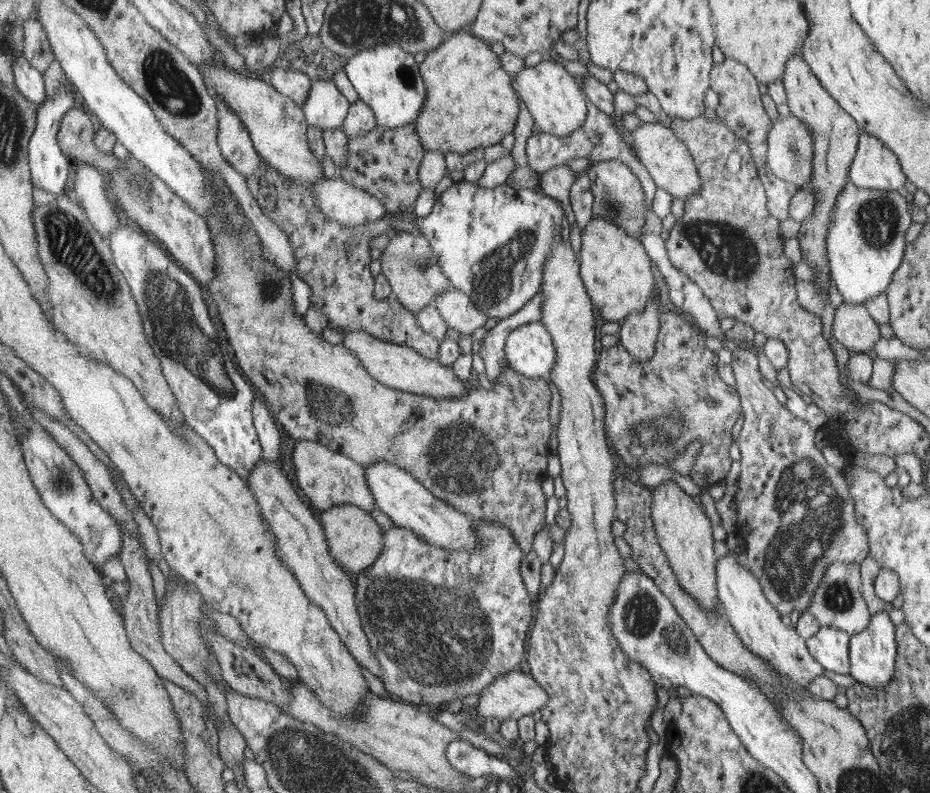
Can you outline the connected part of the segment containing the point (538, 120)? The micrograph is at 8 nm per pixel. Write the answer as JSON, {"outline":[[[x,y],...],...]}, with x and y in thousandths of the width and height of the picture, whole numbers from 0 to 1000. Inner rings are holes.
{"outline":[[[583,76],[575,83],[555,91],[552,101],[556,106],[556,121],[562,127],[562,134],[567,136],[581,168],[610,174],[627,159],[631,141],[630,124],[623,107],[618,106],[617,98],[610,91],[609,82],[598,76]]]}

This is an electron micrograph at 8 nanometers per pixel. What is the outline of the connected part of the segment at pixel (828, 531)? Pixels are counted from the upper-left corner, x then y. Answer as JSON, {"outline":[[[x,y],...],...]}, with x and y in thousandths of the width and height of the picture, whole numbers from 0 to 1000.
{"outline":[[[788,440],[786,441],[786,456],[783,463],[786,463],[788,475],[791,484],[791,496],[794,497],[792,507],[799,521],[799,533],[794,547],[792,557],[796,570],[796,596],[791,608],[792,618],[789,625],[791,636],[791,668],[792,676],[800,681],[800,701],[801,716],[814,731],[816,740],[819,744],[820,753],[834,768],[837,774],[848,774],[853,769],[862,773],[868,769],[874,747],[878,744],[878,736],[885,729],[889,714],[894,714],[896,709],[904,710],[922,710],[922,714],[932,702],[933,683],[929,666],[922,658],[918,649],[918,636],[916,628],[911,620],[910,610],[908,609],[908,599],[905,593],[894,589],[883,575],[882,566],[876,562],[875,552],[876,544],[865,531],[856,525],[853,525],[844,513],[833,503],[830,493],[825,491],[818,483],[818,473],[815,465],[814,450],[810,445],[805,445],[804,440]]]}

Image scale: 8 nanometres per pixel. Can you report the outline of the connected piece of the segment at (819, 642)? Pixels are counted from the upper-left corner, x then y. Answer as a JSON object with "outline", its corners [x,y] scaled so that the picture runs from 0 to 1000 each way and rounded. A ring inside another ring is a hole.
{"outline":[[[881,791],[878,798],[866,807],[870,825],[887,844],[912,851],[913,802],[897,791]]]}

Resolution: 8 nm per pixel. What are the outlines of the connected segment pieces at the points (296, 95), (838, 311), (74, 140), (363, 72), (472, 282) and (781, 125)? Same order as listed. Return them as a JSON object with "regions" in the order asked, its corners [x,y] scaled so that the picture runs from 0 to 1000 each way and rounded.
{"regions":[[[[289,84],[289,106],[300,119],[308,120],[324,136],[332,116],[333,101],[330,95],[309,84]]],[[[906,381],[897,391],[895,419],[898,429],[914,446],[937,446],[940,431],[946,424],[944,409],[928,383]]],[[[87,131],[82,132],[78,137],[74,137],[72,142],[68,144],[63,160],[61,160],[60,179],[66,189],[66,193],[73,198],[76,204],[94,206],[109,216],[114,217],[125,213],[130,209],[130,204],[120,197],[113,193],[108,193],[100,183],[100,154],[96,149],[96,142],[90,137]]],[[[427,57],[403,58],[400,63],[384,67],[374,72],[369,84],[372,98],[382,113],[385,126],[398,135],[405,159],[413,163],[429,161],[448,154],[448,149],[454,141],[455,129],[458,127],[458,108],[455,106],[454,98],[451,98],[452,91],[446,91],[446,88],[448,88],[448,81],[446,81],[444,71],[440,71],[438,64]]],[[[498,227],[488,230],[475,242],[459,274],[440,274],[452,296],[459,301],[471,335],[484,354],[485,363],[498,367],[526,401],[534,401],[538,405],[554,396],[581,368],[584,334],[591,323],[591,308],[599,299],[603,299],[604,272],[615,277],[616,271],[612,262],[604,262],[604,270],[600,261],[604,255],[583,243],[580,246],[573,237],[554,237],[544,231],[529,238],[520,238]]],[[[851,142],[848,146],[838,146],[830,155],[825,169],[823,208],[827,213],[826,217],[835,224],[837,231],[853,232],[859,237],[872,230],[872,178],[873,172],[870,169],[868,159],[863,159],[863,154],[853,149]]]]}

